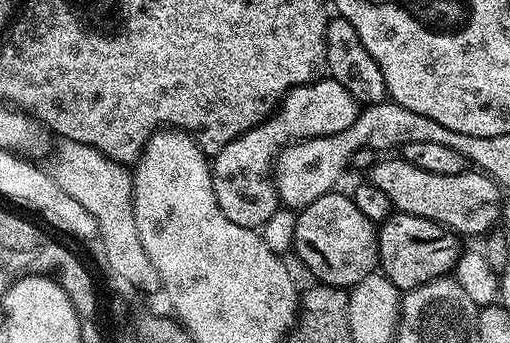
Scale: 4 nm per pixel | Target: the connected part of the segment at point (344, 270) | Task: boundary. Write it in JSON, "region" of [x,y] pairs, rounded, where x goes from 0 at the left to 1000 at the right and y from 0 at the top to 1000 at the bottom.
{"region":[[[667,557],[614,580],[578,636],[578,708],[575,738],[594,758],[594,773],[618,805],[620,822],[667,837],[696,834],[718,805],[733,799],[743,773],[743,685],[737,647],[716,638],[700,606],[694,571]]]}

